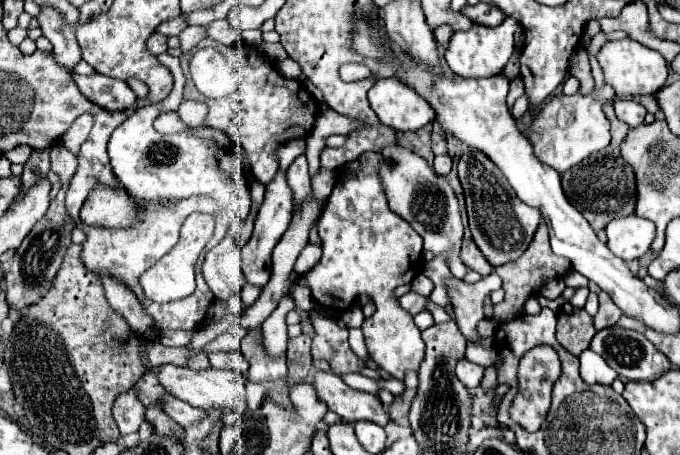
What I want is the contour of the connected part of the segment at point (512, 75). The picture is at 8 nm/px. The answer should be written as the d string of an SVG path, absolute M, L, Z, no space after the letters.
M517 47L515 49L515 55L509 59L509 63L503 67L503 71L501 71L501 75L503 77L507 77L507 79L517 79L519 77L519 65L521 65L521 47Z

